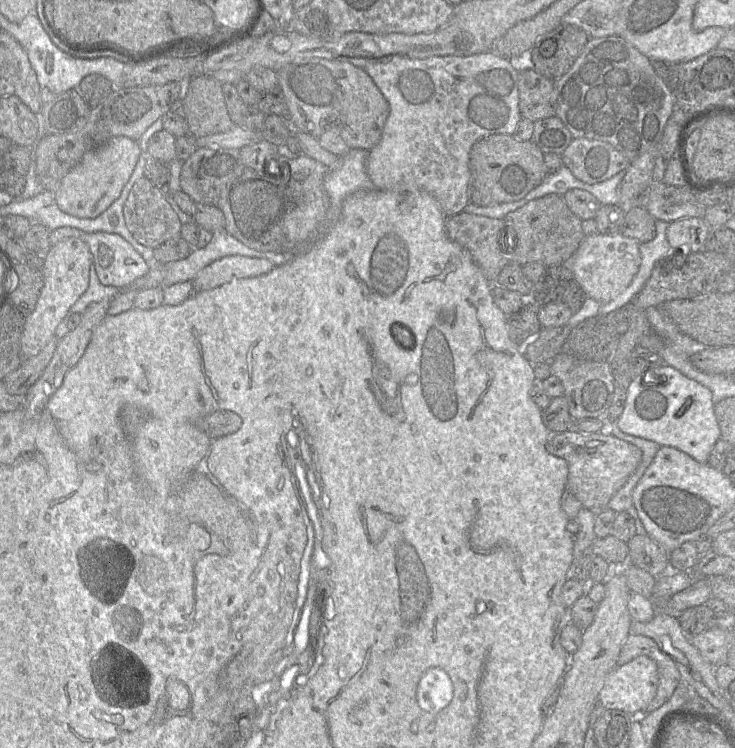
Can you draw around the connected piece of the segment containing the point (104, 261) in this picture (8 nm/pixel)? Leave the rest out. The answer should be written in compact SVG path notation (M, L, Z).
M61 227L51 230L49 234L50 245L60 241L77 238L88 244L93 256L93 264L99 281L105 286L113 286L120 290L128 288L137 278L149 272L149 263L127 242L123 237L115 233L84 232L77 228Z

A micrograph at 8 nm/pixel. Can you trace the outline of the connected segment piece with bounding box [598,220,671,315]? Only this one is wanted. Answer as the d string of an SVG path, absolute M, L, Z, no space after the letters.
M656 220L654 238L649 242L639 244L640 266L637 273L616 298L606 304L601 304L599 315L607 315L634 300L649 279L655 264L670 254L671 246L666 236L668 225L668 222Z

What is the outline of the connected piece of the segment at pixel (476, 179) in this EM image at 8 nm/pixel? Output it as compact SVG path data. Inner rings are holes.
M509 134L490 135L476 141L470 150L469 167L468 198L478 206L518 201L548 175L539 147L532 140L519 141Z

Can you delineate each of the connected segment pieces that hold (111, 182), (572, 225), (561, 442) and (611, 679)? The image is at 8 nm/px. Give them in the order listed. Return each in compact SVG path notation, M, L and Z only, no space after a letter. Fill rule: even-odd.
M118 136L88 152L63 178L54 192L61 211L77 218L93 219L102 214L121 194L142 154L136 140Z
M557 194L530 200L502 219L508 228L507 234L513 238L513 245L517 238L517 245L507 258L521 266L530 262L541 262L545 267L562 265L573 256L585 238L582 220L569 209L563 196Z
M576 428L552 433L546 449L550 454L564 459L568 464L566 491L572 493L584 508L596 515L609 509L607 507L609 501L627 482L642 458L641 450L629 442L603 432L584 434Z
M639 656L630 662L617 666L607 676L599 694L598 703L606 710L620 710L632 716L632 722L641 721L649 703L654 698L658 686L658 670L654 660L647 656Z

